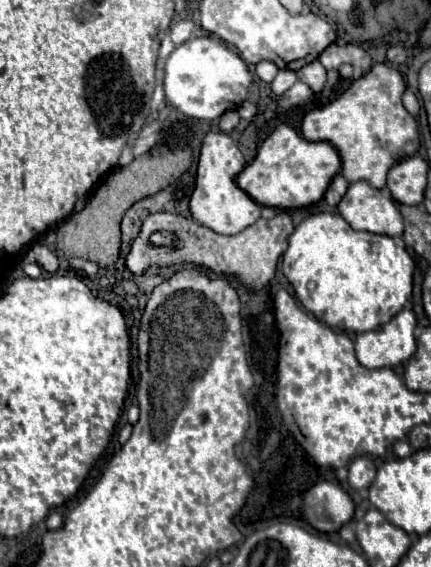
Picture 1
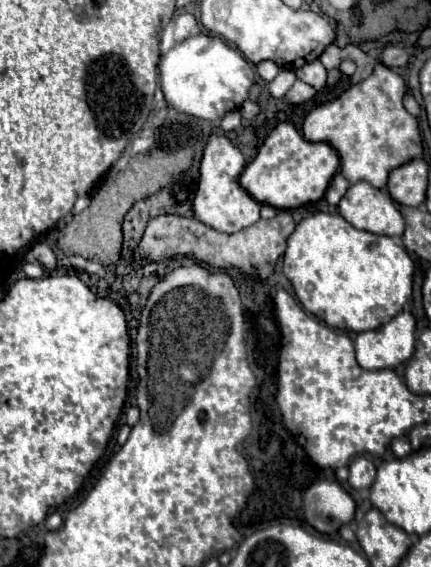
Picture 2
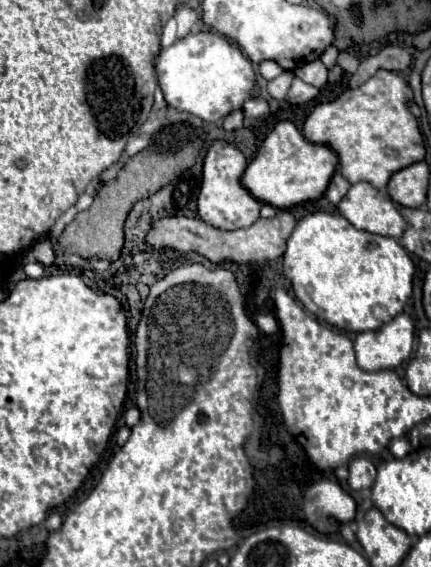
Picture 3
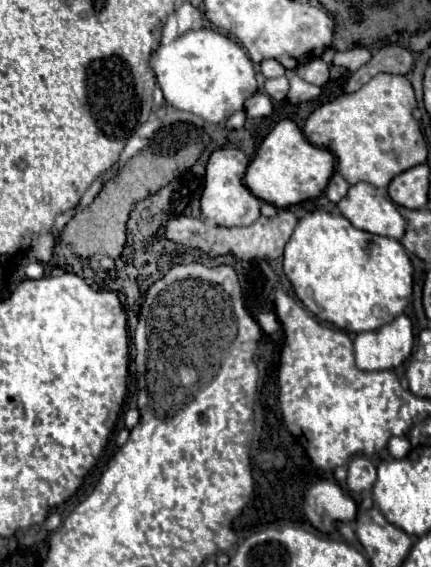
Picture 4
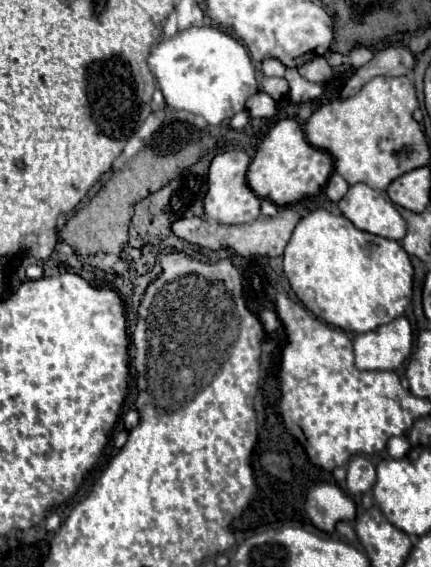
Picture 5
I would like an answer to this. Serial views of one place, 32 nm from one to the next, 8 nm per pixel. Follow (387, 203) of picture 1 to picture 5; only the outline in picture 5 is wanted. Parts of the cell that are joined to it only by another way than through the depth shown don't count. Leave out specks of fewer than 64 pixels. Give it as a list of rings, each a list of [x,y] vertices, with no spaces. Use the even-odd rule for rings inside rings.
[[[354,184],[338,202],[338,208],[358,230],[392,240],[402,240],[406,234],[404,218],[384,190]]]

